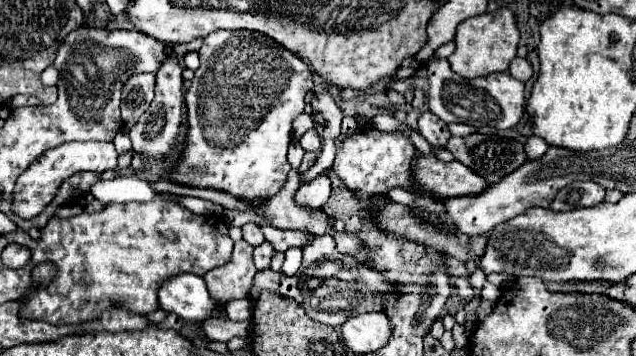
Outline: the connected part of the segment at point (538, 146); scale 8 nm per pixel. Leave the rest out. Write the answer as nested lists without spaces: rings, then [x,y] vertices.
[[[530,137],[524,145],[524,151],[526,151],[526,161],[534,161],[534,159],[540,159],[544,153],[546,153],[548,145],[544,145],[544,141],[540,137]]]

